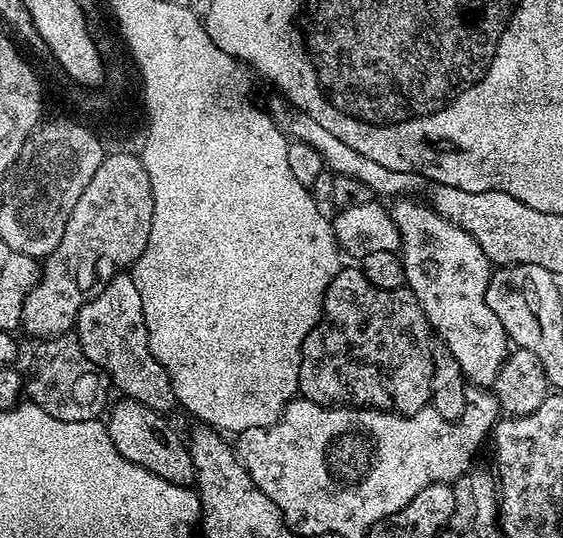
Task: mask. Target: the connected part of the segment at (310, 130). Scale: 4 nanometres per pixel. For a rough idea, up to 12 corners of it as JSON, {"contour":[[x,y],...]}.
{"contour":[[276,97],[270,114],[289,140],[314,145],[333,176],[392,201],[421,176],[350,149],[314,117]]}

